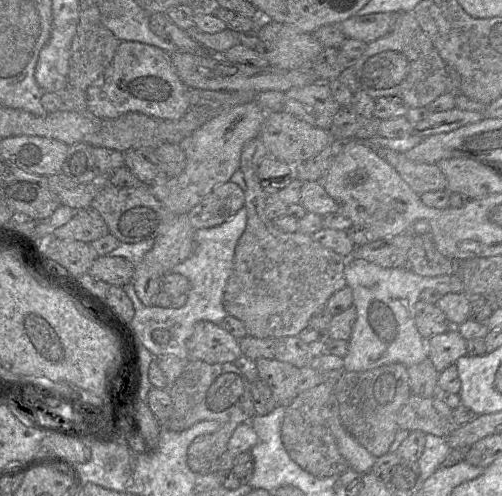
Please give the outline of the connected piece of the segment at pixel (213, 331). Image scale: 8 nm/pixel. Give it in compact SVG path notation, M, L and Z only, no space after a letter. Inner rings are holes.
M205 320L195 323L191 336L186 340L186 350L190 360L202 360L208 364L234 363L242 355L238 339L219 324Z

